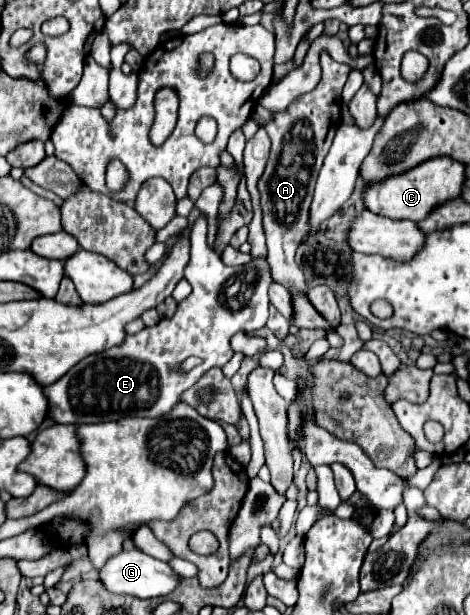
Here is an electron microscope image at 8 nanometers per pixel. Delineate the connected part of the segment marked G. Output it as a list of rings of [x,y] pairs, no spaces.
[[[122,550],[120,554],[116,554],[116,558],[110,558],[104,566],[104,570],[100,570],[100,582],[112,590],[114,594],[130,594],[136,598],[156,598],[156,596],[168,596],[172,594],[172,590],[178,588],[180,584],[180,576],[170,568],[168,562],[156,560],[140,550]]]

